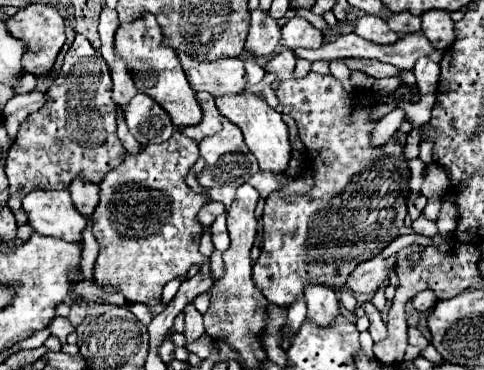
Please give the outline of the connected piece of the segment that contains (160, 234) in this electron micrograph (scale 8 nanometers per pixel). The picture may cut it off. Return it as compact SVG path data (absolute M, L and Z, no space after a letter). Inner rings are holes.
M174 131L174 135L160 145L146 145L138 155L128 153L124 163L110 171L100 183L100 205L92 215L92 233L100 245L100 253L94 265L94 279L102 285L116 287L128 303L158 305L162 299L162 289L170 279L186 275L194 263L206 261L198 251L202 225L198 223L196 213L204 203L208 203L208 195L194 193L184 183L184 177L196 159L198 143L184 137L180 131Z

